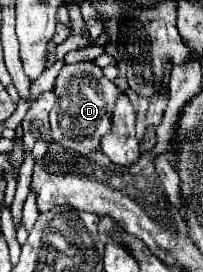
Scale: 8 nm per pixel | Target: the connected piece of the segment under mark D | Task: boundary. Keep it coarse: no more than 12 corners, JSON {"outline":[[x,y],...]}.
{"outline":[[93,62],[65,64],[53,142],[99,150],[119,88]]}

